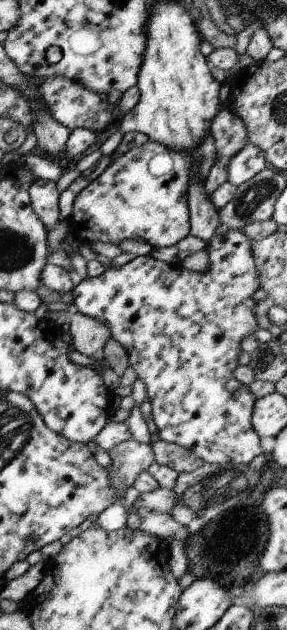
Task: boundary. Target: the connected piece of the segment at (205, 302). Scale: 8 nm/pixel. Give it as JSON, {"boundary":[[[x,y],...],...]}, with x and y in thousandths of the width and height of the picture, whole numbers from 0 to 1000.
{"boundary":[[[787,365],[760,375],[742,378],[714,390],[711,397],[725,406],[725,429],[704,432],[704,435],[683,435],[683,432],[655,432],[631,422],[575,419],[571,416],[540,413],[523,406],[474,406],[467,413],[418,422],[411,425],[366,427],[341,440],[303,440],[251,457],[251,473],[258,486],[265,486],[268,495],[334,505],[348,508],[355,514],[376,517],[390,538],[411,543],[446,565],[446,583],[467,587],[474,602],[495,603],[502,613],[509,613],[509,627],[523,635],[523,644],[530,648],[530,667],[544,675],[547,689],[564,700],[634,708],[662,717],[676,717],[676,724],[697,727],[707,735],[725,737],[801,737],[801,740],[822,740],[829,737],[864,738],[892,724],[902,724],[913,716],[902,708],[902,694],[892,686],[878,683],[871,673],[871,657],[878,656],[878,644],[885,644],[889,632],[871,625],[864,614],[850,610],[836,610],[829,603],[815,602],[808,590],[822,584],[829,575],[829,562],[840,554],[833,552],[836,540],[864,530],[878,530],[895,521],[892,508],[885,508],[885,476],[878,476],[878,467],[899,460],[899,432],[892,432],[892,422],[878,413],[878,403],[871,403],[875,381],[864,381],[843,368],[833,365]]]}

